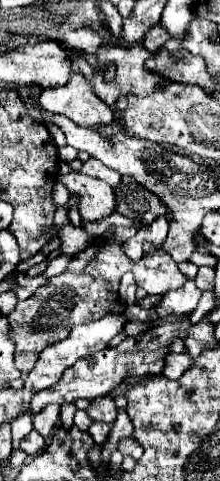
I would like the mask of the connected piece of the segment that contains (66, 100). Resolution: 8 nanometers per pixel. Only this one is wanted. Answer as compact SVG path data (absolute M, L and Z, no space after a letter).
M79 71L71 73L67 85L43 89L39 105L49 113L65 115L81 127L107 125L113 121L113 109L97 97L91 81Z

